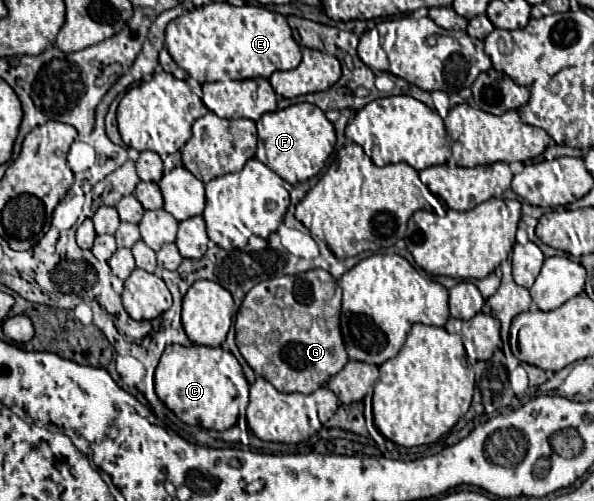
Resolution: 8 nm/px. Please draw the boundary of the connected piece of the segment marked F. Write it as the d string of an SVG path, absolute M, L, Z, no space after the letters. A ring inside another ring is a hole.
M296 103L258 119L258 159L288 183L300 183L320 173L334 151L334 125L312 103Z

